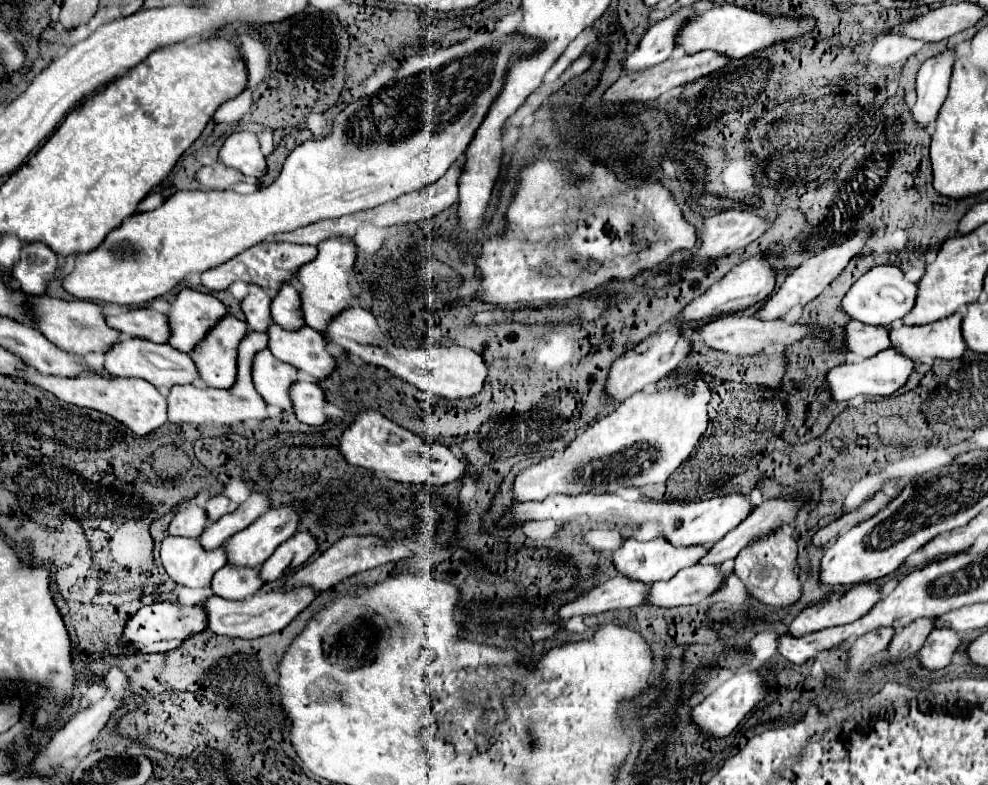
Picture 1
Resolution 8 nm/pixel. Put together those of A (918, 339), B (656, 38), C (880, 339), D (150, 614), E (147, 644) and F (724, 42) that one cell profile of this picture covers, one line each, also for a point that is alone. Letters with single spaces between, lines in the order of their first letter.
A
B
C
D E
F

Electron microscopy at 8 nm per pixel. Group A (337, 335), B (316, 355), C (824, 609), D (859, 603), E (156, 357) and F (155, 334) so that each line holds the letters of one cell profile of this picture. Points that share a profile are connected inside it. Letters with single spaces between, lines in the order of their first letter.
A
B
C D
E
F

